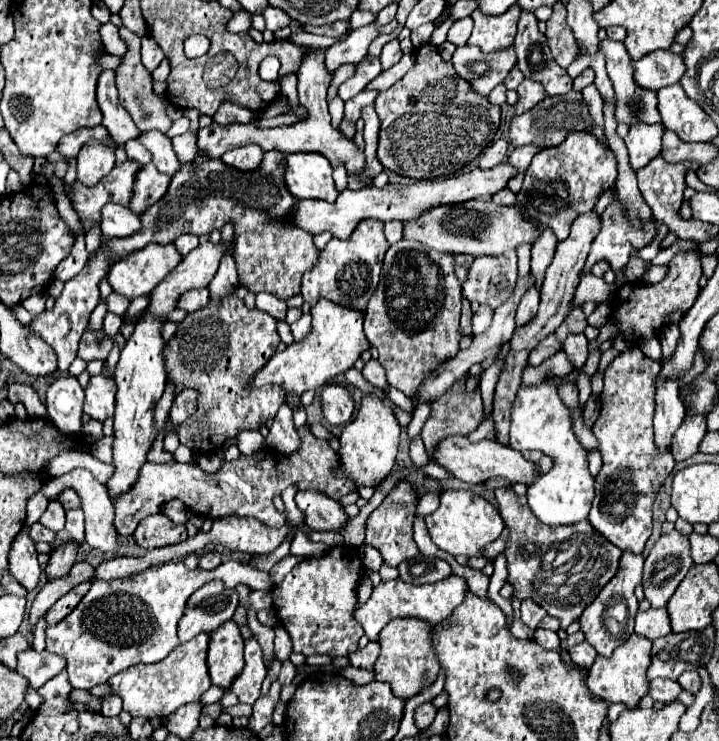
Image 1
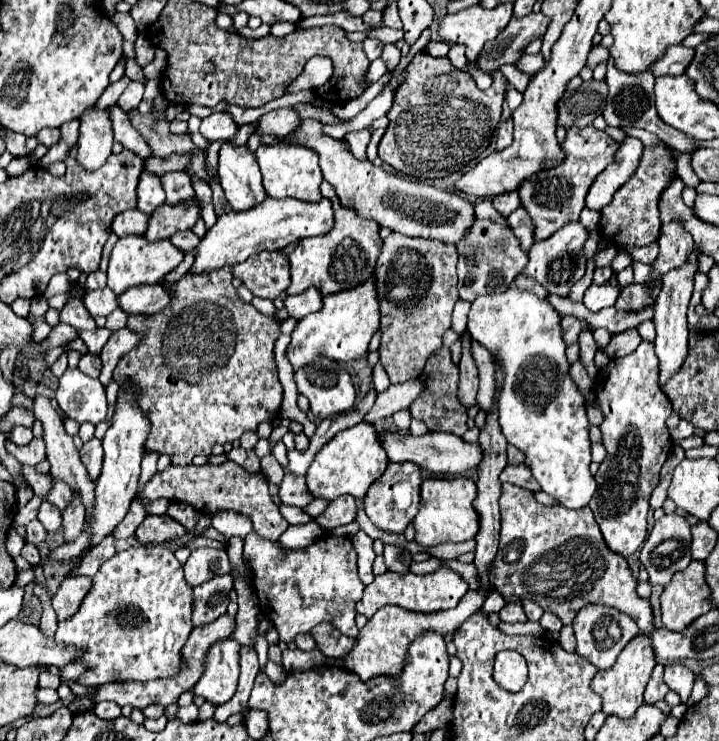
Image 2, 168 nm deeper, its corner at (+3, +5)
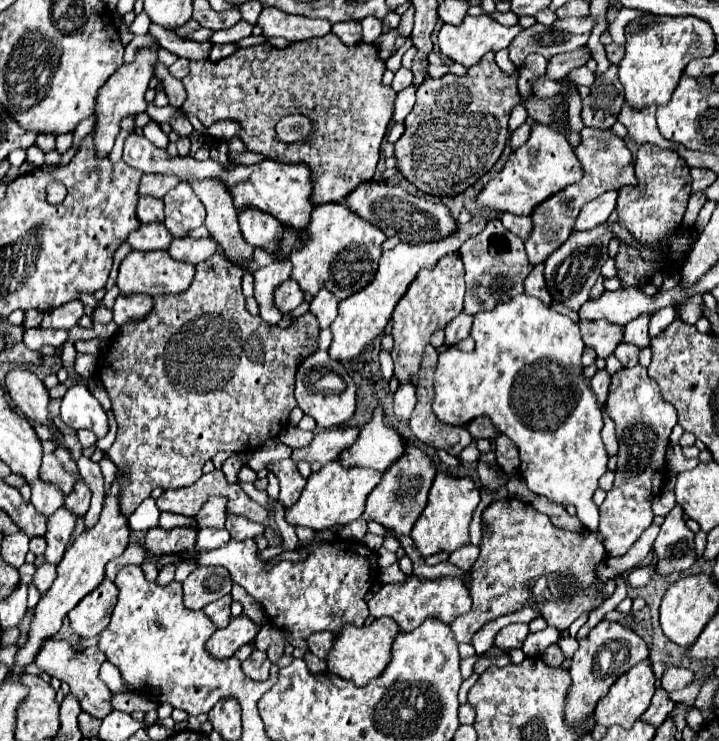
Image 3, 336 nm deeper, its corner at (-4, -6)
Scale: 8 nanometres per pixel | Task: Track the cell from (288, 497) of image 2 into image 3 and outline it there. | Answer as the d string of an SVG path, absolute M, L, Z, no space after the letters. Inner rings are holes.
M286 458L286 460L278 460L278 462L270 462L266 466L268 472L274 472L276 478L280 480L280 502L288 508L292 506L298 498L300 498L300 492L304 490L304 484L306 480L300 476L296 464Z

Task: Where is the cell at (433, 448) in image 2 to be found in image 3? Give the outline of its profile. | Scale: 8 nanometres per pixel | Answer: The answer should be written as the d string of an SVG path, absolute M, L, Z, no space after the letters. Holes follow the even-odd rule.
M378 404L374 408L374 416L368 424L360 428L360 436L352 448L340 452L338 462L342 466L360 466L374 468L384 472L390 464L394 464L404 454L404 442L390 426L384 422L384 410Z

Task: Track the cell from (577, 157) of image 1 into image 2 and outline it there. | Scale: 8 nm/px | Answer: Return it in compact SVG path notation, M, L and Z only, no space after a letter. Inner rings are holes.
M593 125L583 129L573 127L567 131L567 137L561 145L565 159L555 167L541 169L541 173L535 173L529 177L529 181L521 183L519 197L535 223L537 241L549 239L557 229L571 221L579 221L579 213L585 207L585 197L591 183L613 161L617 147L619 143L615 139L611 139L605 131L597 131Z

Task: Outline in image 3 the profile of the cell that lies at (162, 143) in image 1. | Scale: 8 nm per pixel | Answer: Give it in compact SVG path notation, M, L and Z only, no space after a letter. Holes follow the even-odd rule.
M180 182L176 188L172 188L164 196L166 204L166 228L174 238L184 238L190 230L204 224L204 204L198 200L198 196L192 192L192 188L186 182Z

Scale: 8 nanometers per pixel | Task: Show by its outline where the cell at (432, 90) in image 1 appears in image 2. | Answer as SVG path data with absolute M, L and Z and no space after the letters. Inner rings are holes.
M419 51L407 67L405 81L395 89L393 107L387 111L389 127L379 143L379 159L405 175L423 179L447 177L455 171L461 171L487 149L499 123L507 81L501 71L493 73L493 81L495 83L487 91L481 91L477 89L473 77L465 71L455 69L447 57L431 57L429 53Z

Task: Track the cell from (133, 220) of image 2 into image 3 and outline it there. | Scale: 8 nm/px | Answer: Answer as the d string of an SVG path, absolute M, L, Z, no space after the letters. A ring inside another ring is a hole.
M142 224L128 236L128 244L134 250L168 250L172 234L164 224Z

